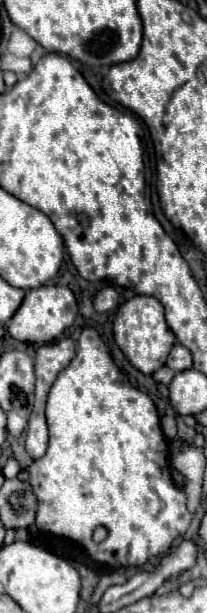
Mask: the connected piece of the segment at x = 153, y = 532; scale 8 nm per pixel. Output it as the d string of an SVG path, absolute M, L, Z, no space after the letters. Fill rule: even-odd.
M93 327L83 329L73 361L55 379L47 397L45 415L49 427L47 453L33 461L27 471L19 473L21 479L33 485L39 499L37 529L81 543L91 559L111 567L141 567L151 557L167 555L175 539L183 537L191 525L185 491L179 489L171 477L169 445L161 431L155 403L127 381L109 347ZM99 525L105 525L109 535L105 541L93 543L91 537Z

